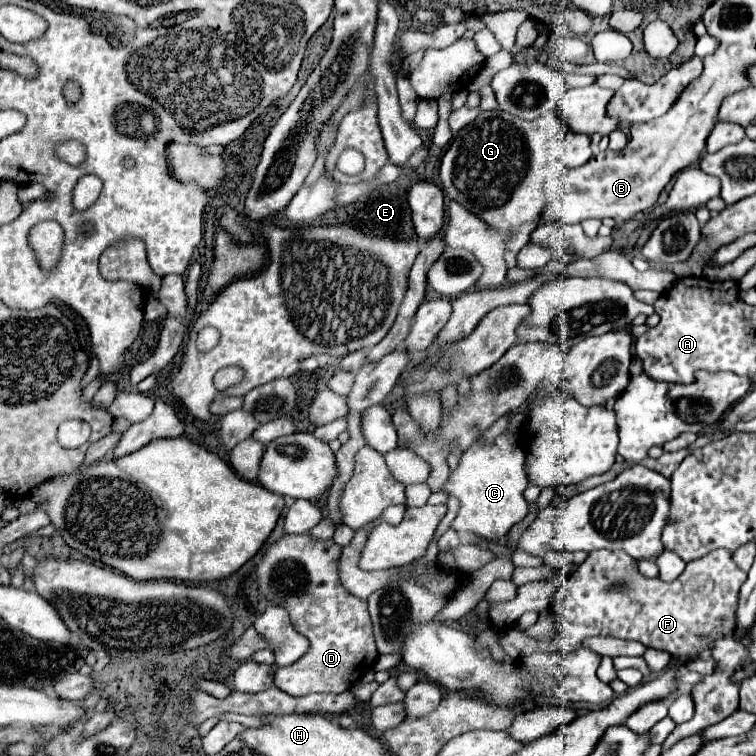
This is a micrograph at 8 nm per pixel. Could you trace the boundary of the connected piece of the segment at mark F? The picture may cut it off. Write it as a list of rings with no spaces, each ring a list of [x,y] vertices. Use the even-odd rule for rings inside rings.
[[[601,549],[597,553],[589,553],[589,557],[579,565],[579,569],[557,589],[553,597],[553,615],[557,619],[557,635],[553,639],[533,641],[525,631],[511,627],[511,629],[499,631],[499,645],[511,659],[527,657],[533,651],[569,655],[583,645],[583,639],[601,635],[601,637],[641,641],[645,647],[661,649],[675,657],[699,655],[711,649],[717,637],[733,631],[733,625],[737,623],[735,615],[737,615],[737,605],[739,605],[739,589],[745,583],[745,579],[747,579],[745,571],[741,571],[737,563],[733,563],[733,555],[727,549],[715,549],[701,559],[687,563],[685,571],[671,583],[641,575],[637,569],[637,561],[631,559],[627,553],[609,553]],[[611,583],[627,583],[629,591],[613,593],[607,589]]]

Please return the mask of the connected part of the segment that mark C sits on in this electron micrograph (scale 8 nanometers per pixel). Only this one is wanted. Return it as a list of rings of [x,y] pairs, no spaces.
[[[509,431],[495,437],[493,443],[473,443],[463,455],[449,481],[443,485],[447,495],[459,499],[459,511],[453,521],[455,531],[471,531],[485,539],[501,539],[517,521],[529,513],[529,505],[523,497],[527,487],[525,451],[517,447],[517,437]]]

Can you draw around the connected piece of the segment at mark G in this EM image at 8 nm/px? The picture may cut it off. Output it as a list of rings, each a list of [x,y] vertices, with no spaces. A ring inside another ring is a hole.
[[[501,109],[497,111],[483,111],[475,121],[465,125],[451,141],[447,153],[443,155],[441,161],[441,183],[445,195],[449,195],[453,201],[463,205],[467,211],[483,219],[489,227],[495,231],[505,231],[511,233],[511,237],[505,243],[505,263],[507,269],[515,267],[515,255],[529,243],[531,233],[541,221],[543,207],[547,203],[543,183],[549,177],[561,177],[565,171],[573,167],[581,167],[589,161],[591,157],[591,139],[589,135],[579,135],[561,123],[561,119],[554,109],[543,113],[539,119],[517,119],[511,113],[505,113]]]

